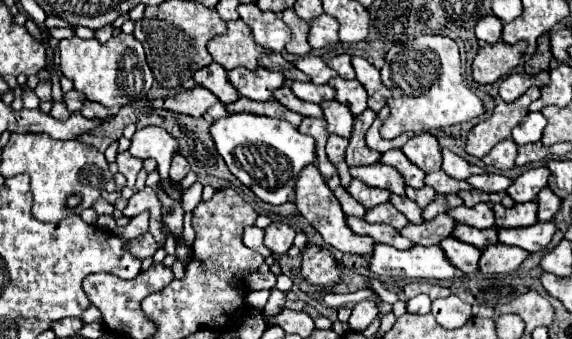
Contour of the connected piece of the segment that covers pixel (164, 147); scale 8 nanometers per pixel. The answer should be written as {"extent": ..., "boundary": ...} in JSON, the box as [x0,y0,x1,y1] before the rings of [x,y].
{"extent":[128,126,178,184],"boundary":[[[148,126],[142,130],[136,130],[136,134],[130,140],[130,148],[128,152],[136,158],[154,158],[158,162],[158,170],[160,170],[160,178],[162,184],[170,184],[170,176],[168,176],[168,168],[170,168],[170,160],[174,156],[174,150],[178,146],[178,142],[162,128],[156,126]]]}

